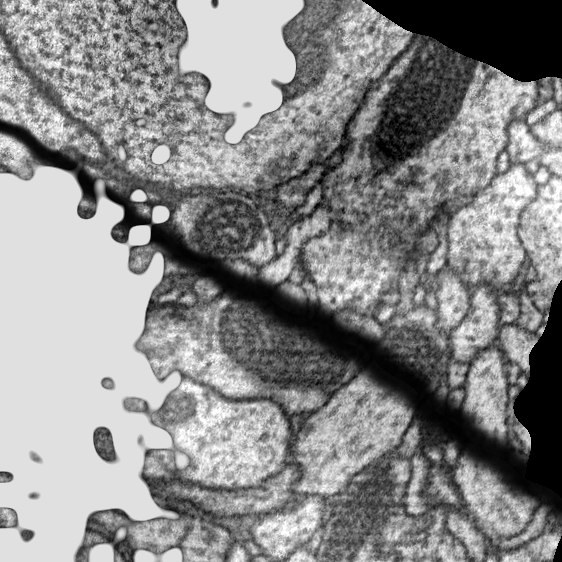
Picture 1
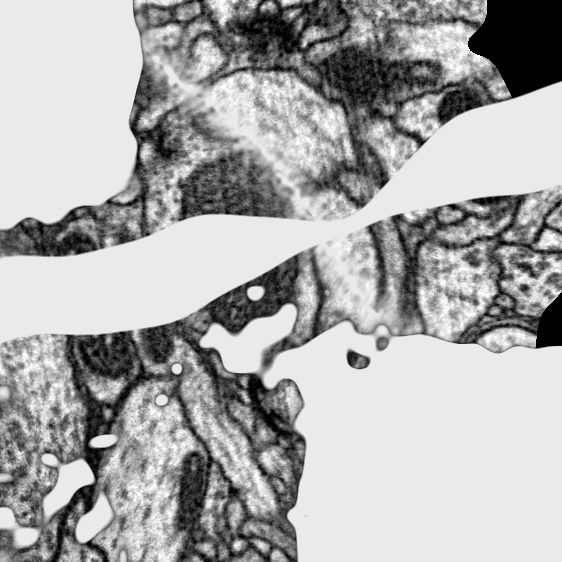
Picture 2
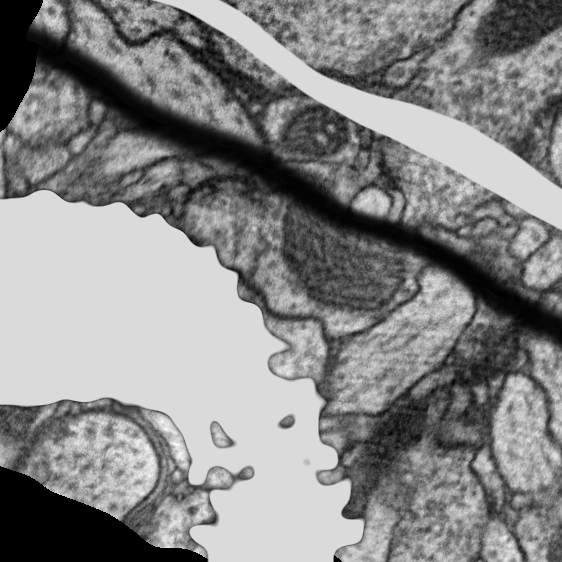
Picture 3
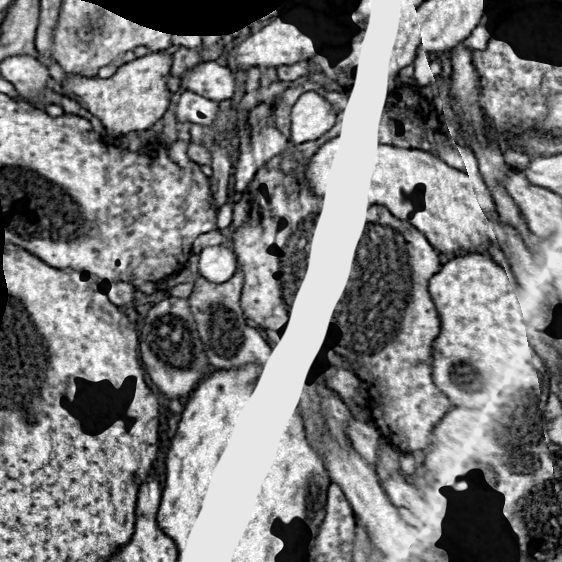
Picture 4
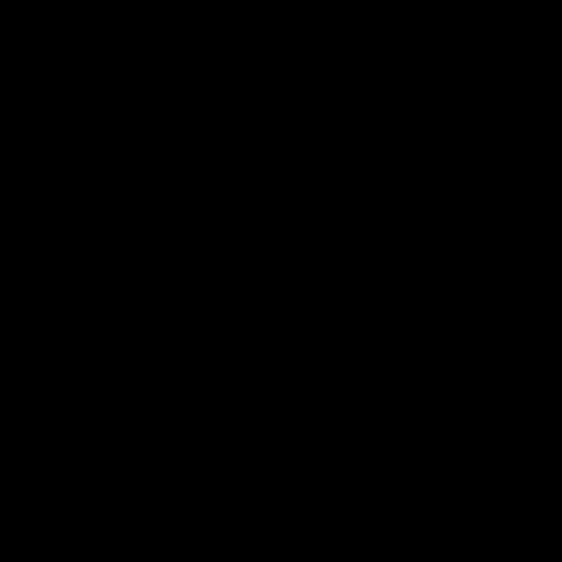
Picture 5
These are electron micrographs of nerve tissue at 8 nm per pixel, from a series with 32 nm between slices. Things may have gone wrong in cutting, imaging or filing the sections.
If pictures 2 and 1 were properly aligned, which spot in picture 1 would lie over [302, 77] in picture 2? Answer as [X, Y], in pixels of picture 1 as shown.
[386, 452]

